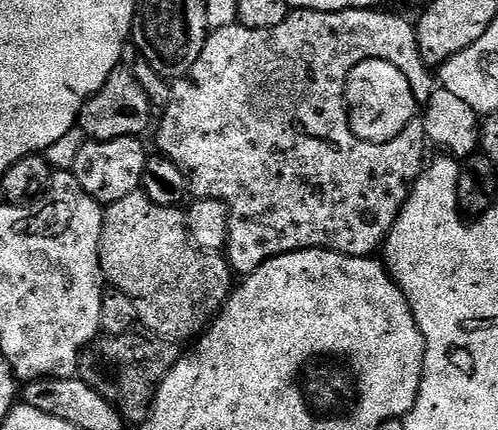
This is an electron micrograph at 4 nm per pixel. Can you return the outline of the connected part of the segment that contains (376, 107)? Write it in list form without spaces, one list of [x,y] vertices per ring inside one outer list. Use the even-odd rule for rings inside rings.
[[[362,60],[349,72],[345,83],[345,101],[350,129],[364,142],[383,145],[407,132],[408,123],[417,118],[420,102],[415,98],[407,76],[387,60]]]

